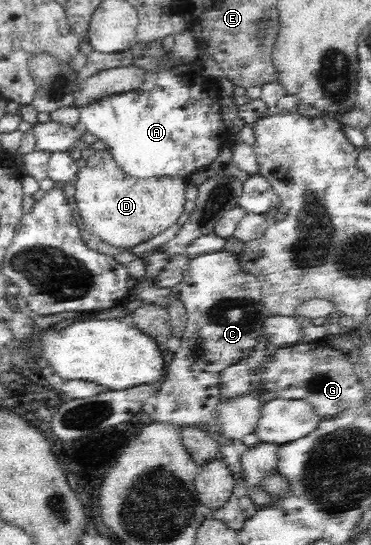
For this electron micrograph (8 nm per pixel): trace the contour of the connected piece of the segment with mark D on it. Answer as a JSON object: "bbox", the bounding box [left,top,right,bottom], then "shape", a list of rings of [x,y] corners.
{"bbox":[73,150,188,252],"shape":[[[106,150],[86,153],[87,163],[82,167],[75,184],[73,201],[84,220],[84,226],[92,237],[103,241],[122,252],[156,238],[158,234],[172,228],[188,205],[185,198],[186,181],[181,178],[160,180],[134,180],[128,178],[117,166],[112,155]]]}

